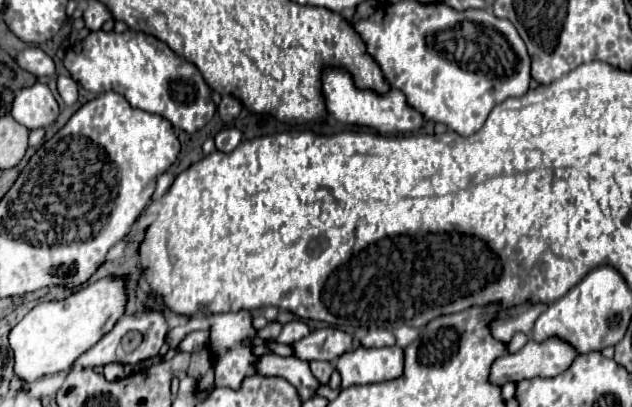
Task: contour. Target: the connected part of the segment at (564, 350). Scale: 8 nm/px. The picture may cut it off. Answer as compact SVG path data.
M529 339L523 349L505 353L491 365L489 381L503 387L509 381L517 383L519 379L559 375L559 371L565 371L571 365L575 355L577 351L571 351L571 347L559 343L559 339L551 339L551 343L535 343Z

